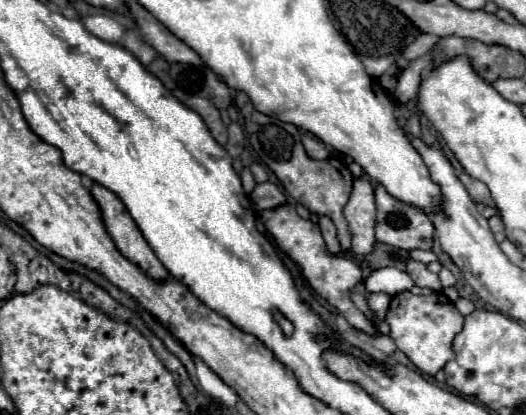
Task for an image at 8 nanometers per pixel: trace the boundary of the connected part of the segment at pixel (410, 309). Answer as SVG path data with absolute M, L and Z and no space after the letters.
M401 292L391 298L389 310L385 314L385 322L389 324L389 336L395 340L397 348L425 374L435 376L453 356L451 342L455 334L463 330L463 316L455 308L455 304L443 294L433 292L429 296L415 296L411 292Z

